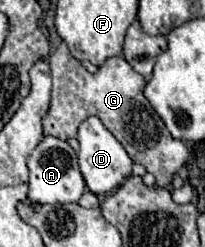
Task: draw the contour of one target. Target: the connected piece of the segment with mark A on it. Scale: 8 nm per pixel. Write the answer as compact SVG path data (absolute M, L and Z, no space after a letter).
M46 136L34 152L28 156L28 202L30 204L66 204L66 202L78 202L82 192L86 190L86 184L82 180L82 172L78 170L78 158L74 150L68 146L68 142Z

